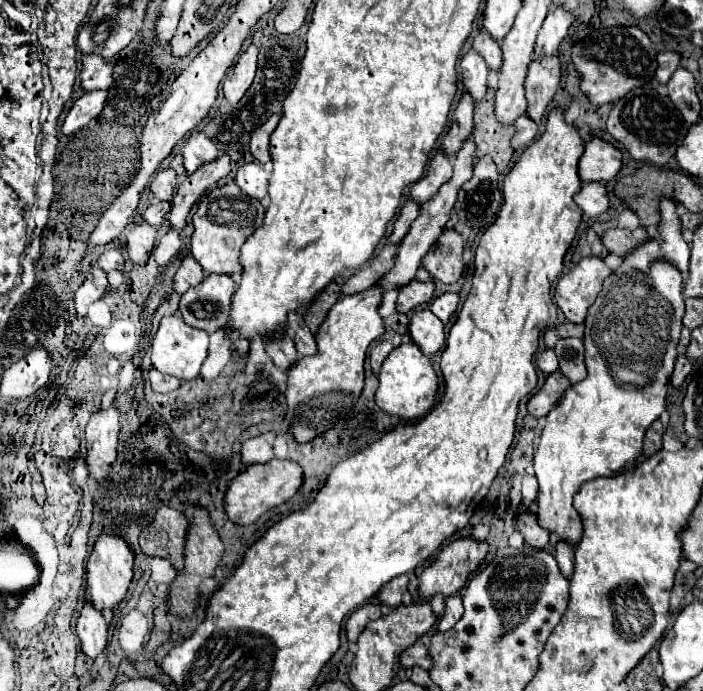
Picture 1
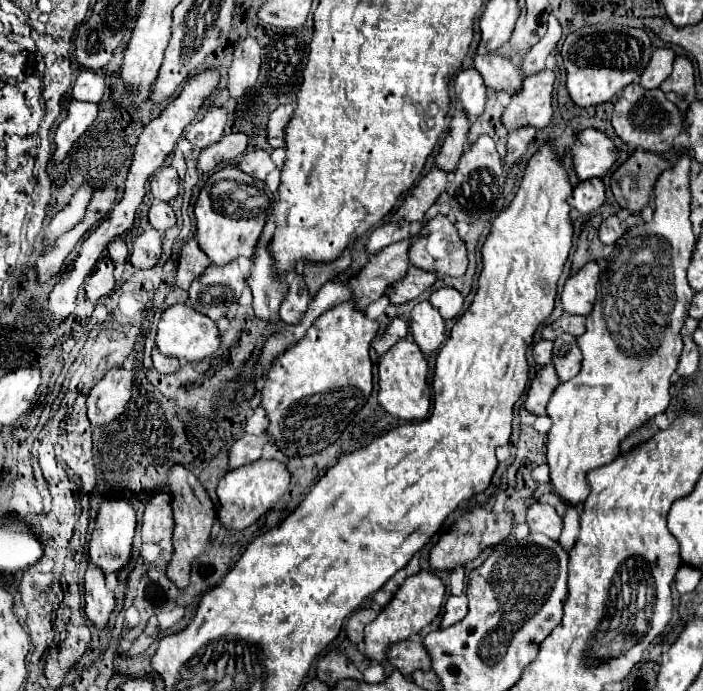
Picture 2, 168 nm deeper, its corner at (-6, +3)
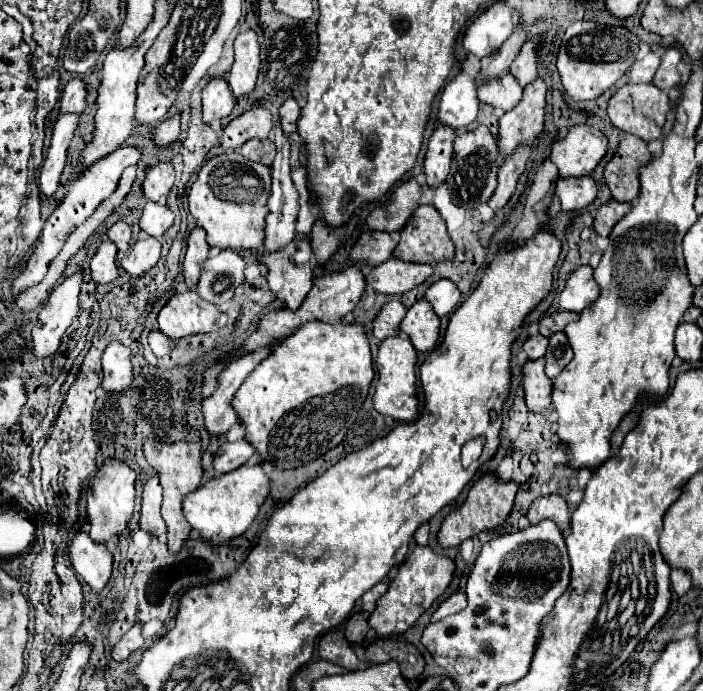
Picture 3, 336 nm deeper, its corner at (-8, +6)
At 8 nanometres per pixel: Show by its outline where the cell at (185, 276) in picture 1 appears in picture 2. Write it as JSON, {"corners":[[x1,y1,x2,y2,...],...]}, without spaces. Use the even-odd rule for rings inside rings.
{"corners":[[191,239,179,257,179,267,177,267,177,285,181,289,189,289,189,285,203,275,203,271,209,265,209,257,201,251,201,247,197,245,195,239]]}

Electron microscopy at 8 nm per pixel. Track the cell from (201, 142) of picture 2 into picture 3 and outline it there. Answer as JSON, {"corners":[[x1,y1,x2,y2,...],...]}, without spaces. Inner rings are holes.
{"corners":[[213,76,203,88,201,98,203,98,203,120,207,124,229,116,235,106,235,98,231,94,225,76]]}

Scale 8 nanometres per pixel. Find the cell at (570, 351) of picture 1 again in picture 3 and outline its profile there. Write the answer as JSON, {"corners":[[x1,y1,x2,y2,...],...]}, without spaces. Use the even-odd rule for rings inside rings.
{"corners":[[555,332,549,338,547,354,545,354,545,374,553,380,573,358,573,350,567,342,565,332]]}

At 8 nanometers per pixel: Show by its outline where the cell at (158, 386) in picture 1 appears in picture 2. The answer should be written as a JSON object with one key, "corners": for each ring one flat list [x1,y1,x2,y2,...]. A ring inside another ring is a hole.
{"corners":[[153,349,153,367,163,373,163,375,169,375,169,373,175,373,181,369,181,363,177,359,169,359,165,355,161,355,157,349]]}

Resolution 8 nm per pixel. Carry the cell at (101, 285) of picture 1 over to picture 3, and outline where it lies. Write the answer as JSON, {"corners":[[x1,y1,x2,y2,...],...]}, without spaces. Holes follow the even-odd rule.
{"corners":[[103,240,97,246,97,252,91,258,91,276,97,284,107,284,113,282,117,278,117,264,115,264,115,254,117,248,111,240]]}

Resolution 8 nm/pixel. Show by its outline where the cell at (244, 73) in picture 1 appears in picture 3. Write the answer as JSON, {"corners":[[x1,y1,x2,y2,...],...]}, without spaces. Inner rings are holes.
{"corners":[[253,30,241,32,235,38,235,62,227,74,231,92,235,96,245,96,255,88,259,74,259,40]]}

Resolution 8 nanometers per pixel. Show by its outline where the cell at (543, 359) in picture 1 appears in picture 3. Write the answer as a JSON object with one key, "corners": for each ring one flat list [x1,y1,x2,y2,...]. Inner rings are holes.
{"corners":[[537,334,537,336,529,336,527,342,523,344,523,350,527,352,529,360,537,360,537,358,543,358,545,356,545,350,547,350,547,338]]}

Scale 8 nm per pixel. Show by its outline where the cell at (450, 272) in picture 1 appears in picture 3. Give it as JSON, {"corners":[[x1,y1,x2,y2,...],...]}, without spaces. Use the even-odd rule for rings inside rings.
{"corners":[[417,206,399,230,399,244,395,256,405,262,439,264,451,260,453,242,447,234,445,222,433,206]]}

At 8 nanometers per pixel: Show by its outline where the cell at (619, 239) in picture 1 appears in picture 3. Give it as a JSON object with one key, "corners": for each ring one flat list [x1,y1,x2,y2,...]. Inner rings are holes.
{"corners":[[615,200,603,204,597,208,595,212,595,222,593,222,593,228,599,236,609,236,611,228,623,218,623,214,629,210,629,204,619,204]]}

